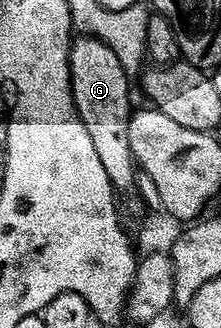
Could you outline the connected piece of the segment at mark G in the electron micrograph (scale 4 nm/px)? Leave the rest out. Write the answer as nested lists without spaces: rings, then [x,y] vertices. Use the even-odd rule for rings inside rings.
[[[82,34],[71,43],[70,85],[74,105],[80,122],[84,122],[84,130],[88,130],[88,138],[92,138],[92,146],[104,166],[104,174],[108,174],[110,185],[115,190],[134,188],[136,161],[128,142],[128,122],[132,111],[130,80],[124,66],[120,66],[120,58],[116,58],[104,42]]]

